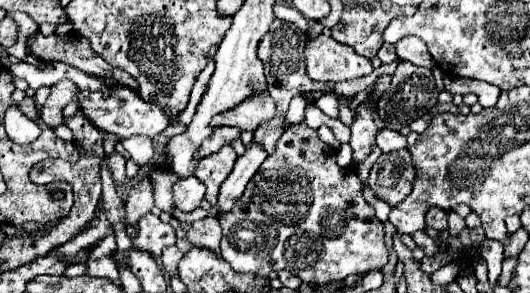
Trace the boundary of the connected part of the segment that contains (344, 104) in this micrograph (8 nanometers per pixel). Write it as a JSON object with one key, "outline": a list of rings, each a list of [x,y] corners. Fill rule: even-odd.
{"outline":[[[337,95],[337,101],[339,101],[339,121],[343,123],[343,125],[347,125],[347,127],[351,127],[351,121],[355,119],[355,115],[357,115],[357,109],[353,109],[351,107],[351,99],[353,97],[345,97],[345,95]]]}

